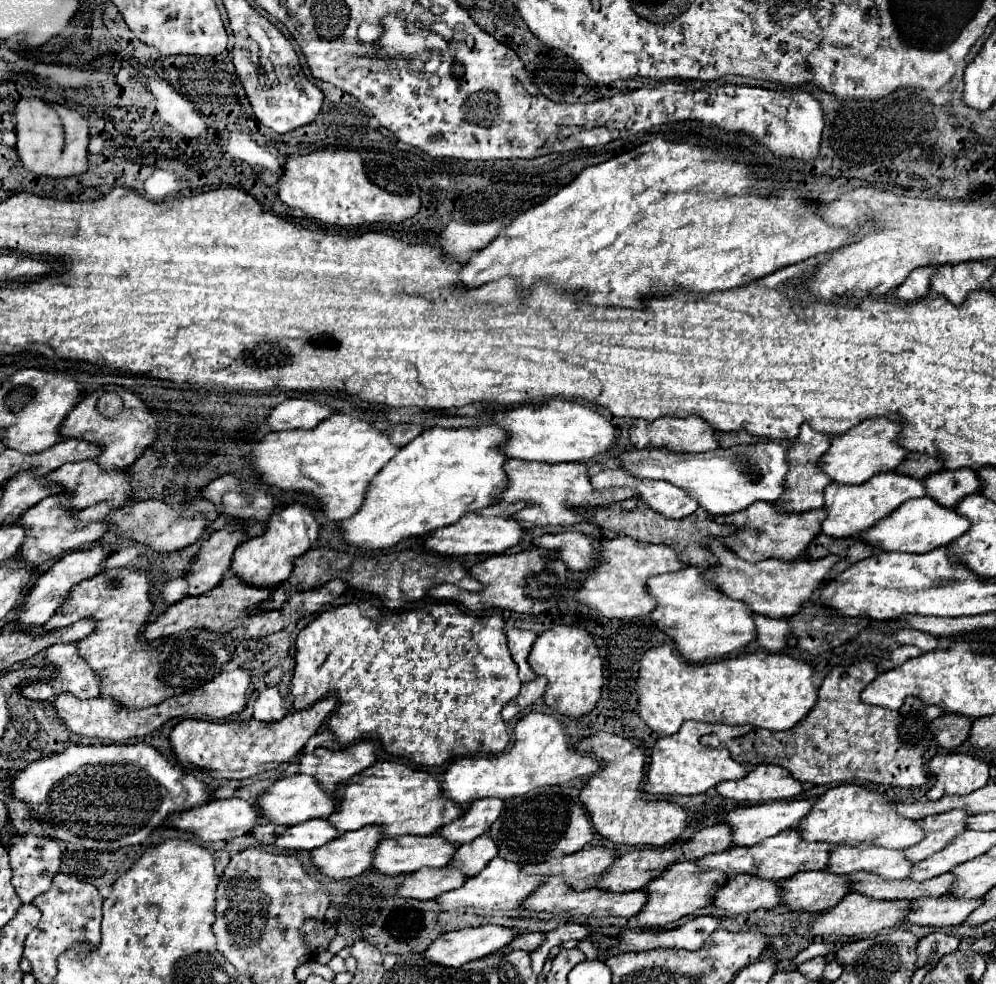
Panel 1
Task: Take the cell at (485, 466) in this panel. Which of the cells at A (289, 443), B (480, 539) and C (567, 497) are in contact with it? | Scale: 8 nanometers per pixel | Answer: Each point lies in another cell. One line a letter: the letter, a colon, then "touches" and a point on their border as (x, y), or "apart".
A: touches (366, 489)
B: touches (448, 525)
C: touches (507, 479)

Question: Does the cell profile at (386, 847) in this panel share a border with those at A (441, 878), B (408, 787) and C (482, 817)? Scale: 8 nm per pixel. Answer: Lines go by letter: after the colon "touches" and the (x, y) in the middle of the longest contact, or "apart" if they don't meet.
A: touches (426, 866)
B: touches (409, 834)
C: touches (446, 839)

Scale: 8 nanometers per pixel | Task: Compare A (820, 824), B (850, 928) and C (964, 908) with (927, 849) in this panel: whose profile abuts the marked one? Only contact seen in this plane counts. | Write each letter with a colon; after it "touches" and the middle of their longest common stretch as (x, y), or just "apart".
A: touches (920, 840)
B: apart
C: apart

